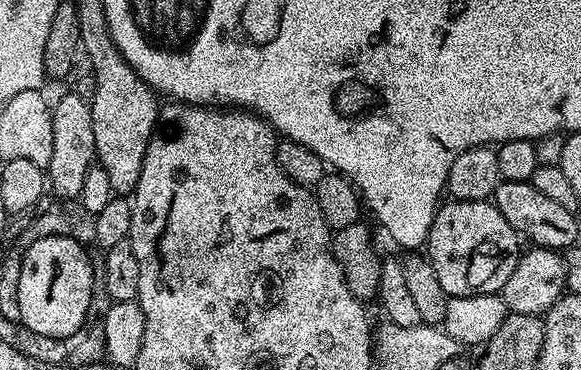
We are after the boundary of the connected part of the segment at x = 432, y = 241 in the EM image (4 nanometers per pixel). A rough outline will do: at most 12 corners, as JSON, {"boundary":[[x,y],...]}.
{"boundary":[[450,199],[424,248],[447,297],[496,295],[520,236],[493,202]]}

